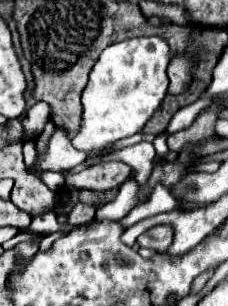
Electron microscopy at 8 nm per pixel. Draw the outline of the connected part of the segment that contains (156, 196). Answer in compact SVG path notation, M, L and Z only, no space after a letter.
M156 186L154 188L154 192L152 192L152 196L144 202L144 204L138 204L138 206L134 206L132 210L130 210L130 214L126 216L126 218L122 218L122 220L118 220L122 226L132 226L132 224L136 224L138 220L144 220L144 218L148 218L148 216L156 216L158 212L170 212L170 210L178 210L182 206L182 202L178 202L178 198L176 196L172 196L172 192L170 190L166 190L164 186Z

